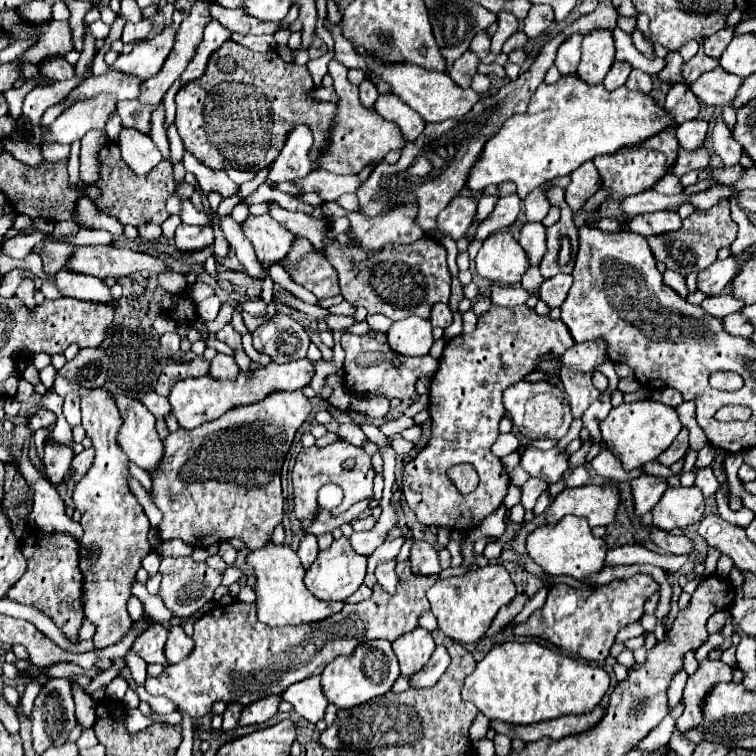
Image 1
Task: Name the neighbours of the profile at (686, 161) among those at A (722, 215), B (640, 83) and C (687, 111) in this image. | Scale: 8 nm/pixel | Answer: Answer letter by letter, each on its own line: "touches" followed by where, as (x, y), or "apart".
A: apart
B: apart
C: apart

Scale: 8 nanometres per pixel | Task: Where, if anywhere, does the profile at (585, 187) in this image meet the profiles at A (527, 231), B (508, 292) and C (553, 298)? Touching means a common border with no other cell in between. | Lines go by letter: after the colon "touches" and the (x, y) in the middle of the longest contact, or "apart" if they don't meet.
A: apart
B: apart
C: apart

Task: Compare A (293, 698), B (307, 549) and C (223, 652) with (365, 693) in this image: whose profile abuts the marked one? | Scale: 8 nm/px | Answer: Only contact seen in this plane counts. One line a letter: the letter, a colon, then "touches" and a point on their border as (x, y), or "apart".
A: touches (322, 690)
B: apart
C: touches (354, 650)

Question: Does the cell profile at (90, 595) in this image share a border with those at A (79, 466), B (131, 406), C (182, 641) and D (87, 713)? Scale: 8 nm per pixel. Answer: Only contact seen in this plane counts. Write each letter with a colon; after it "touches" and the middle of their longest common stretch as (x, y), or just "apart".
A: touches (92, 463)
B: touches (119, 429)
C: apart
D: apart

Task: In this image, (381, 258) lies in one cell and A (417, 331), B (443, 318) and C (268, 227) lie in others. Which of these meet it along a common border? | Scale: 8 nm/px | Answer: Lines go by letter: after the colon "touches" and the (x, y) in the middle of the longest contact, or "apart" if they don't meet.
A: touches (412, 315)
B: touches (433, 305)
C: touches (283, 225)

